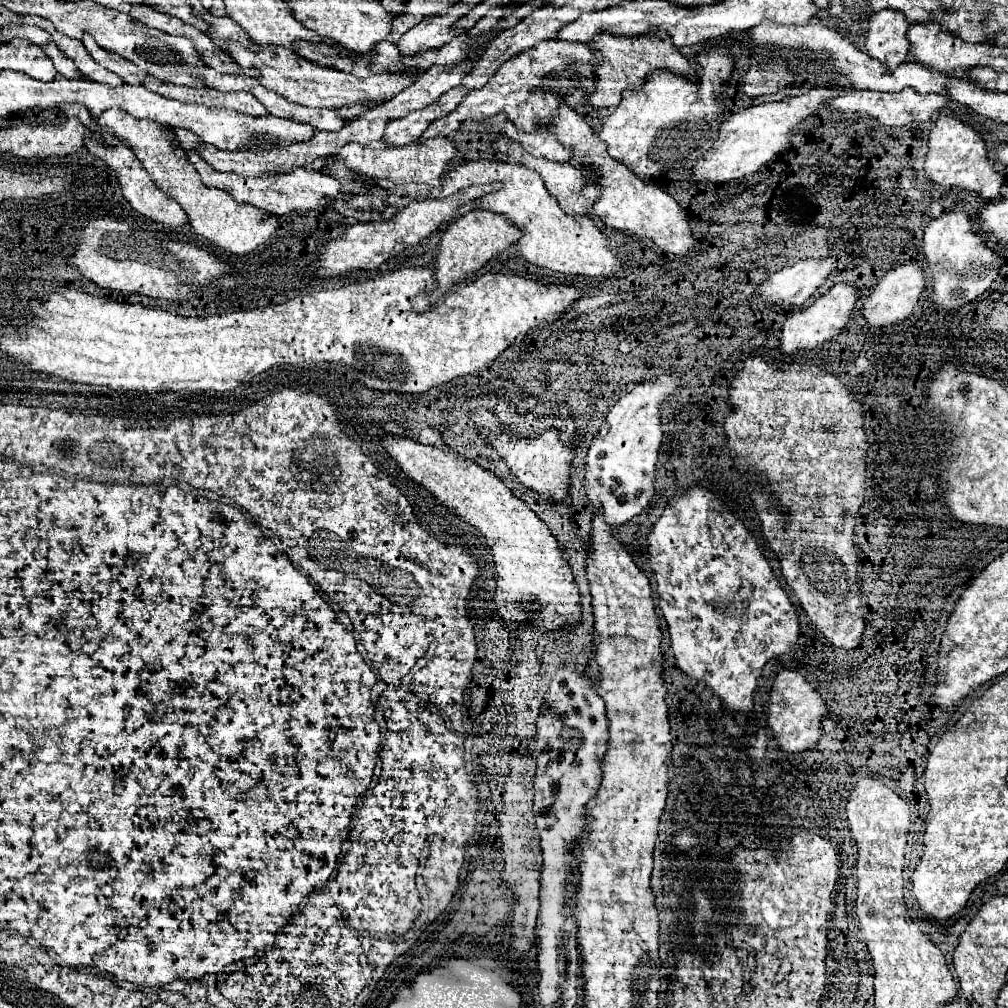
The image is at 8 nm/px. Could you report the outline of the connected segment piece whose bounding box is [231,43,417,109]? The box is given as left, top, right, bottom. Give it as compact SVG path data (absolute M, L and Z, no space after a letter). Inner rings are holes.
M231 47L231 57L237 65L241 65L241 71L249 77L255 77L259 83L263 83L267 89L283 95L285 99L305 105L305 107L343 107L343 105L355 105L361 101L379 101L379 99L391 99L405 87L409 87L417 75L369 75L367 79L359 79L351 73L343 73L339 69L321 67L317 63L307 61L301 55L295 55L293 51L267 51L267 47L255 47L255 51L247 51L245 47Z

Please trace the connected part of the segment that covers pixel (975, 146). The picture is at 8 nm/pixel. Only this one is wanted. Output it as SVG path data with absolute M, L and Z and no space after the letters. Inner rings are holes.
M941 115L929 133L929 153L925 159L927 177L945 187L961 187L981 195L983 199L993 200L999 193L1004 181L1003 175L995 169L987 155L987 145L983 137L967 123Z

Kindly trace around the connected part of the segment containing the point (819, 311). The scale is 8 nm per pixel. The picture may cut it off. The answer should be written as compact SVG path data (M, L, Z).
M835 285L833 289L829 289L829 293L825 293L811 307L803 309L801 313L793 313L785 321L783 331L781 331L781 351L795 353L799 349L815 349L817 345L821 345L821 343L829 341L831 337L835 337L837 333L841 333L841 329L853 317L857 299L859 299L859 291L853 285Z

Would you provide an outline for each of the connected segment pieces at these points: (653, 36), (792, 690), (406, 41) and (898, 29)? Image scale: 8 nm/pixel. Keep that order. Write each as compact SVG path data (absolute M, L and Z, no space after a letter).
M599 31L591 43L587 43L593 51L601 53L601 63L595 65L595 79L597 85L589 93L587 101L595 107L608 108L616 107L621 101L621 93L627 87L639 89L643 87L649 73L657 69L667 69L673 73L681 73L695 79L695 71L689 65L689 61L677 51L677 47L671 43L671 37L665 31L645 33L637 37L625 37L625 35L611 35L605 31Z
M783 669L775 677L773 687L775 697L771 697L773 703L769 703L769 727L773 729L779 747L787 753L801 753L807 749L815 749L817 741L821 739L821 721L829 717L827 703L821 699L817 689L813 689L807 683L807 679L797 671Z
M451 11L425 17L415 27L411 27L407 33L403 33L399 43L395 43L399 49L399 55L409 57L409 55L421 55L425 51L441 49L443 45L453 41L457 35L465 33L465 29L453 27L455 19L457 17L453 17Z
M881 9L867 21L865 49L869 57L885 63L889 71L907 61L909 39L907 39L907 19L901 11Z

